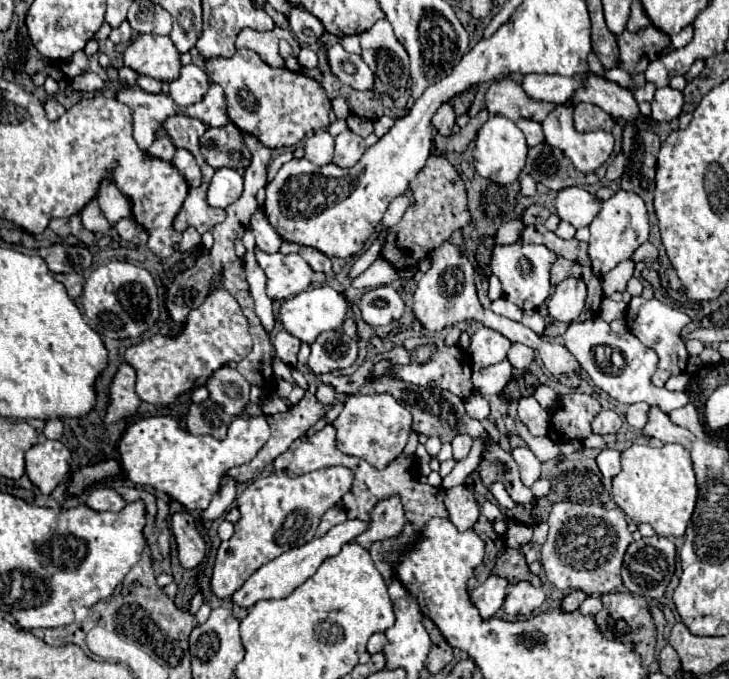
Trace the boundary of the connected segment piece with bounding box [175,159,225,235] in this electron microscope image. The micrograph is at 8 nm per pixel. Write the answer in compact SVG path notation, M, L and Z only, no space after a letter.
M199 163L201 173L203 173L203 181L199 187L195 187L193 191L189 191L181 211L175 217L175 229L177 231L185 231L187 227L195 227L201 235L205 231L209 231L213 225L221 223L225 219L225 209L213 209L207 203L207 187L211 183L211 177L215 173L215 169L211 169L207 163Z

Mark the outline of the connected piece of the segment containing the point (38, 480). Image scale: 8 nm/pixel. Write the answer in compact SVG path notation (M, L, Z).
M43 441L25 453L25 471L41 493L49 495L69 473L71 453L61 441Z

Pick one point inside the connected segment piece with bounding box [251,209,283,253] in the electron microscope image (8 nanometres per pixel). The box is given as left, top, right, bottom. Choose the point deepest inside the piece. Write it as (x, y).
(267, 239)

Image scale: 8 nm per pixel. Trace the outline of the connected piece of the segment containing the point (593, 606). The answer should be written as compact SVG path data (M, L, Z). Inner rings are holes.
M587 597L587 599L581 603L581 607L579 607L579 611L581 611L583 615L597 615L601 609L603 609L603 603L601 603L599 597Z

